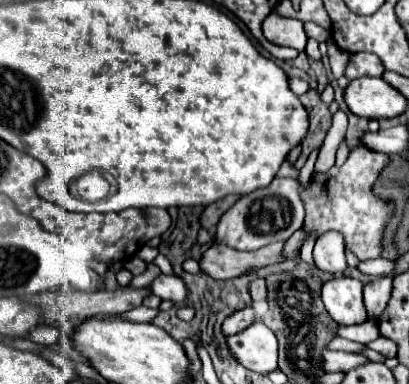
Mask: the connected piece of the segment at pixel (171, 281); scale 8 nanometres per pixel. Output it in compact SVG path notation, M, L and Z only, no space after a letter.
M160 274L160 276L156 276L152 280L152 284L148 288L152 290L152 294L160 296L162 300L172 300L176 304L180 304L180 302L186 300L186 284L178 276Z

